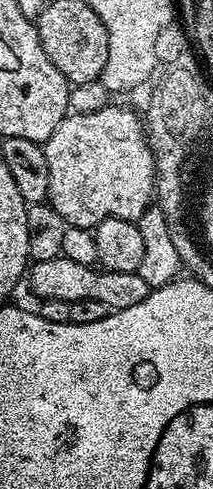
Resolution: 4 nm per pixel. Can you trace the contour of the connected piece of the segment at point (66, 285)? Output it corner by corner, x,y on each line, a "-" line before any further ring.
60,256
56,259
35,261
29,266
28,281
30,289
38,299
60,299
61,301
79,301
80,299
100,299
111,311
136,307
136,303
144,303
150,293
150,285
144,283
137,273
128,271
108,272
101,267
72,263
72,259

